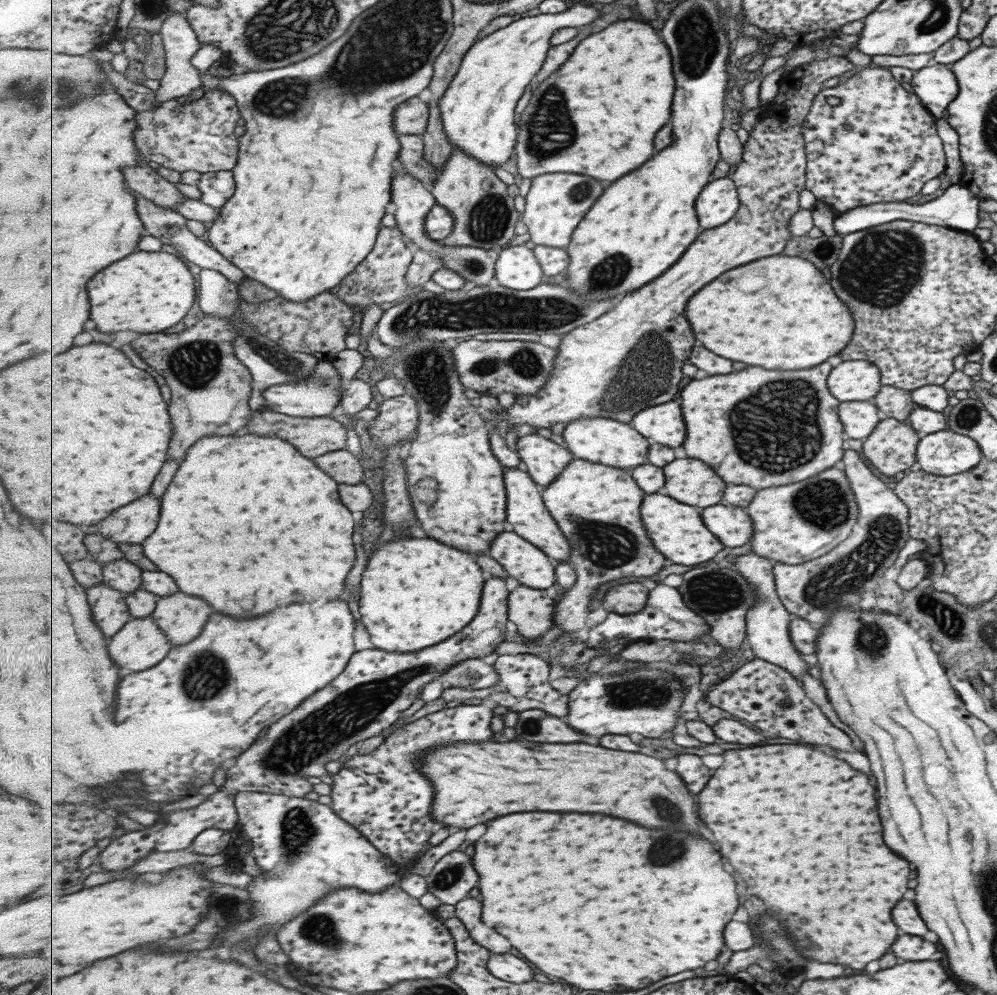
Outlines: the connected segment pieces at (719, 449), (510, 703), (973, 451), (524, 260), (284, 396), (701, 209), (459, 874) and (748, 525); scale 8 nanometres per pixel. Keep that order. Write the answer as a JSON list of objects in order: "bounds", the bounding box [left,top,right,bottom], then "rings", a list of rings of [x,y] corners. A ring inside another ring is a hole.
[{"bounds":[679,362,844,491],"rings":[[[825,362],[825,366],[815,366],[813,370],[791,370],[791,372],[765,370],[761,366],[749,366],[749,368],[741,370],[739,374],[711,376],[707,380],[691,380],[681,391],[681,398],[679,399],[679,403],[685,410],[685,420],[689,422],[687,424],[687,440],[685,440],[684,446],[681,448],[682,454],[693,458],[701,458],[703,462],[709,462],[709,466],[717,466],[717,472],[727,480],[727,484],[745,484],[759,491],[773,486],[785,486],[801,482],[838,465],[840,459],[844,456],[844,450],[841,447],[841,444],[843,444],[841,433],[844,432],[844,427],[841,426],[839,417],[839,399],[833,397],[833,394],[829,393],[828,390],[827,380],[831,370],[832,367],[827,362]]]},{"bounds":[440,655,569,718],"rings":[[[501,655],[493,665],[495,665],[495,669],[497,669],[499,675],[501,675],[501,680],[499,680],[500,682],[496,686],[479,690],[472,688],[444,689],[440,696],[441,699],[445,700],[445,702],[451,702],[451,700],[457,699],[477,698],[494,705],[499,704],[501,706],[511,707],[511,711],[515,711],[518,714],[529,709],[541,709],[547,711],[549,714],[562,718],[565,718],[567,714],[569,714],[569,695],[552,688],[552,684],[549,683],[549,678],[551,678],[549,670],[551,670],[551,665],[548,660],[543,660],[541,655]]]},{"bounds":[915,428,981,477],"rings":[[[947,428],[926,434],[915,448],[915,462],[919,464],[919,470],[938,477],[972,469],[981,457],[979,446],[972,438]]]},{"bounds":[496,245,546,290],"rings":[[[525,245],[500,250],[496,262],[496,279],[513,290],[531,290],[543,282],[546,274],[536,251]]]},{"bounds":[263,360,345,417],"rings":[[[319,360],[315,371],[307,379],[272,386],[263,392],[263,397],[267,399],[267,410],[277,411],[292,417],[329,417],[329,414],[338,410],[342,404],[345,392],[341,392],[341,386],[343,387],[343,377],[341,377],[339,369],[335,368],[335,364],[329,360]]]},{"bounds":[696,177,740,230],"rings":[[[731,177],[709,182],[696,203],[700,225],[704,230],[711,230],[733,220],[740,209],[739,189]]]},{"bounds":[427,850,481,905],"rings":[[[455,850],[437,862],[427,877],[427,887],[441,903],[456,905],[479,886],[481,878],[475,872],[473,856],[463,850]]]},{"bounds":[705,503,755,548],"rings":[[[733,503],[716,504],[705,510],[705,522],[709,522],[709,530],[721,538],[727,548],[746,548],[755,536],[755,523],[746,507]]]}]

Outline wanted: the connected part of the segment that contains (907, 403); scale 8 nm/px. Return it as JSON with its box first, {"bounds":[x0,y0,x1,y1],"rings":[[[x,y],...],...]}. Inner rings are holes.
{"bounds":[870,385,918,421],"rings":[[[880,385],[877,394],[870,399],[881,412],[881,416],[906,421],[908,414],[918,406],[911,400],[910,391]]]}

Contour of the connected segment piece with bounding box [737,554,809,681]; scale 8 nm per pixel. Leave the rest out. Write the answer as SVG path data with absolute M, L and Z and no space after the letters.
M751 554L737 562L739 571L744 574L750 584L755 585L757 602L751 608L747 618L747 645L753 650L756 658L763 658L773 662L785 670L789 670L797 680L805 680L809 674L809 664L801 658L801 652L795 647L791 639L791 612L785 608L776 590L775 565L778 562L764 558L764 556Z

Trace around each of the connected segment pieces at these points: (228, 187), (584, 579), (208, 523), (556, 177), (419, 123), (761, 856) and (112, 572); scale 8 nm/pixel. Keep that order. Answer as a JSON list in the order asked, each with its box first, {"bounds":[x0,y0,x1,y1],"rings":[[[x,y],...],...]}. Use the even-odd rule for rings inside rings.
[{"bounds":[197,170,237,209],"rings":[[[227,170],[205,173],[200,177],[197,185],[203,192],[202,202],[217,209],[228,204],[228,200],[235,194],[237,188],[233,171]]]},{"bounds":[544,458,667,642],"rings":[[[575,458],[553,484],[544,488],[547,508],[572,542],[574,552],[569,564],[577,569],[576,585],[563,592],[554,605],[553,624],[561,630],[561,636],[571,638],[573,642],[583,642],[587,638],[591,606],[599,601],[597,592],[603,584],[629,576],[655,576],[665,568],[667,558],[655,548],[643,524],[641,504],[645,496],[647,494],[637,484],[630,469],[605,466],[581,458]]]},{"bounds":[143,436,357,618],"rings":[[[211,436],[211,438],[203,438],[197,446],[193,446],[193,450],[189,450],[189,458],[185,460],[185,464],[181,464],[173,484],[169,486],[167,494],[163,496],[163,508],[161,508],[161,526],[157,528],[157,534],[152,534],[147,541],[143,542],[144,554],[151,560],[159,570],[171,574],[175,578],[175,582],[179,584],[181,592],[189,594],[189,596],[199,596],[205,602],[209,602],[213,606],[215,612],[227,614],[227,616],[235,616],[235,618],[259,618],[265,616],[285,604],[293,604],[295,600],[295,592],[301,594],[303,586],[307,584],[309,572],[311,568],[317,566],[317,572],[321,570],[319,564],[325,564],[327,568],[323,570],[325,576],[329,572],[329,582],[325,580],[321,598],[323,602],[331,602],[331,600],[339,600],[341,594],[345,592],[345,580],[349,578],[349,572],[353,570],[355,562],[357,562],[357,548],[355,548],[355,518],[353,512],[343,504],[341,496],[339,496],[339,486],[331,476],[327,476],[323,470],[317,468],[317,463],[311,458],[305,458],[295,446],[291,446],[289,442],[283,442],[279,438],[263,438],[263,436],[229,436],[229,438],[221,438],[221,436]]]},{"bounds":[522,173,605,249],"rings":[[[571,173],[543,174],[531,180],[527,205],[522,214],[522,222],[528,227],[530,240],[539,246],[566,249],[573,233],[597,198],[603,194],[605,186],[595,178]]]},{"bounds":[395,98,430,135],"rings":[[[411,98],[397,106],[395,112],[396,134],[423,135],[428,128],[430,105],[421,102],[421,98]]]},{"bounds":[699,744,911,970],"rings":[[[773,744],[773,746],[755,746],[745,750],[729,750],[725,752],[725,764],[717,770],[717,774],[711,778],[707,788],[699,794],[699,814],[703,822],[713,830],[715,840],[721,844],[721,854],[737,872],[737,880],[739,880],[737,884],[741,886],[741,898],[745,898],[749,920],[755,924],[759,920],[759,914],[777,916],[783,928],[787,930],[787,934],[791,934],[791,938],[795,940],[797,950],[805,958],[817,960],[817,962],[837,962],[847,968],[861,970],[867,962],[881,958],[897,938],[897,928],[889,918],[889,912],[903,898],[911,868],[909,868],[909,862],[889,852],[889,848],[881,840],[875,788],[867,784],[867,778],[863,774],[851,770],[843,760],[825,756],[819,750],[813,750],[809,746],[799,746],[799,744]]]},{"bounds":[103,559,142,595],"rings":[[[126,559],[110,563],[103,568],[104,583],[109,587],[126,595],[133,594],[135,590],[142,588],[142,569]]]}]

